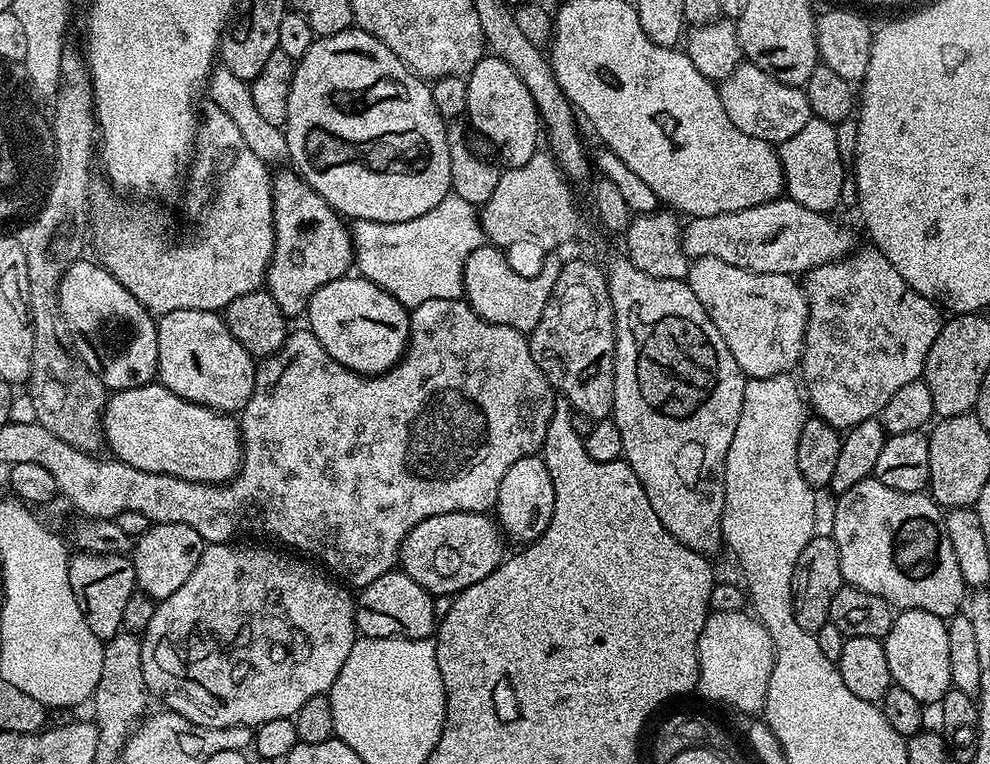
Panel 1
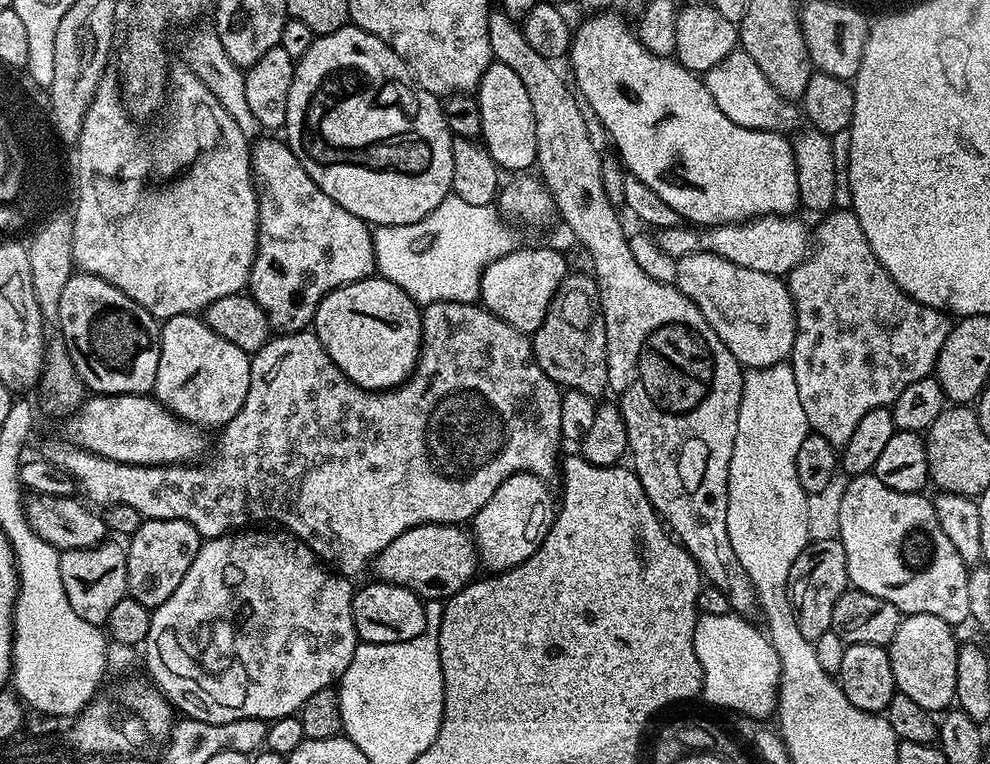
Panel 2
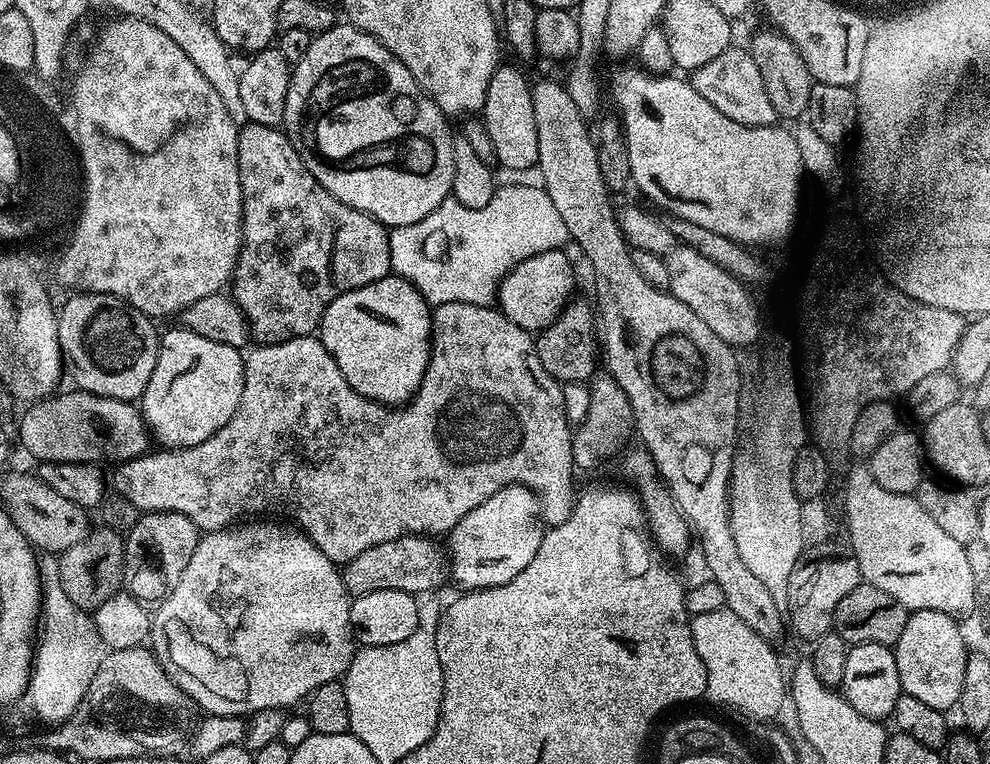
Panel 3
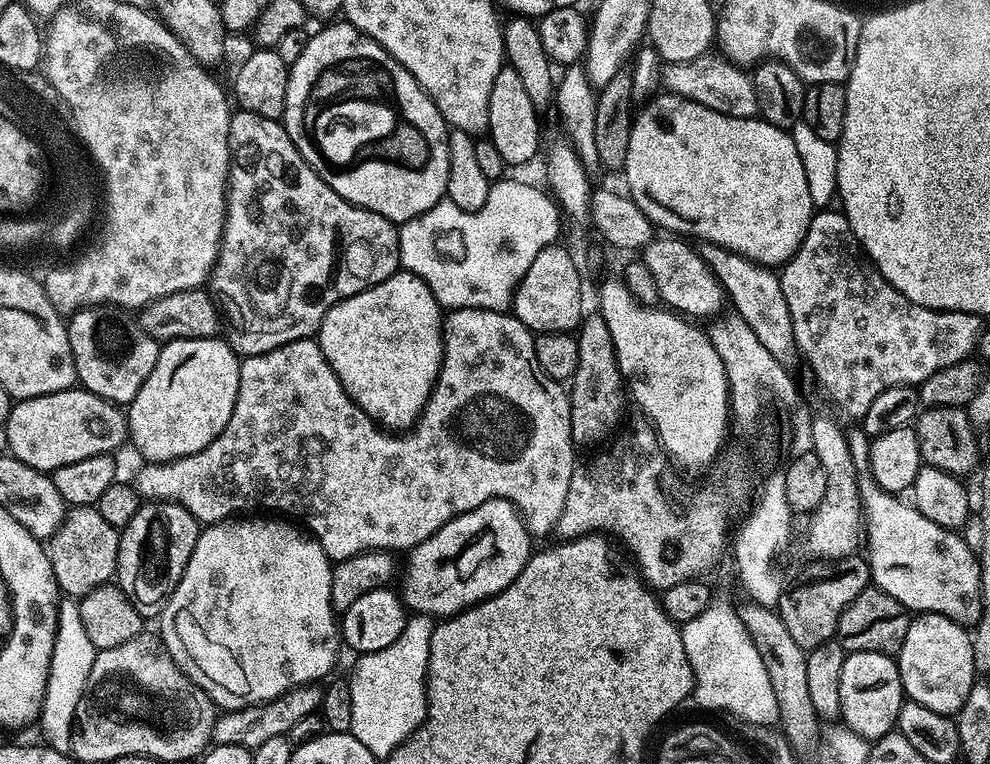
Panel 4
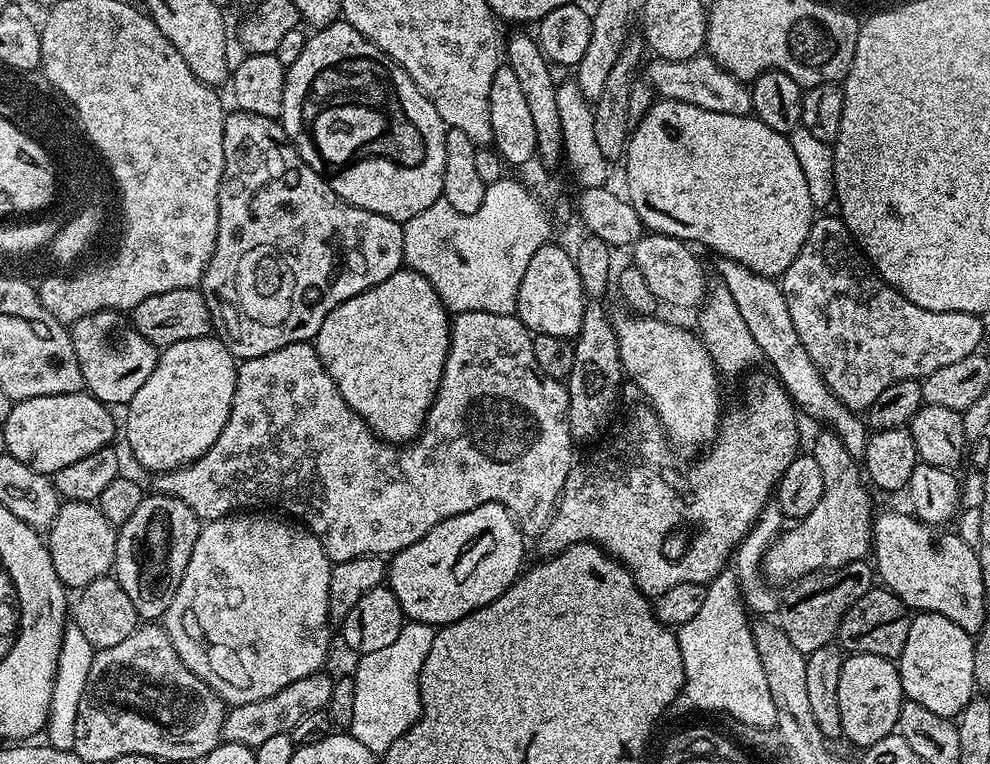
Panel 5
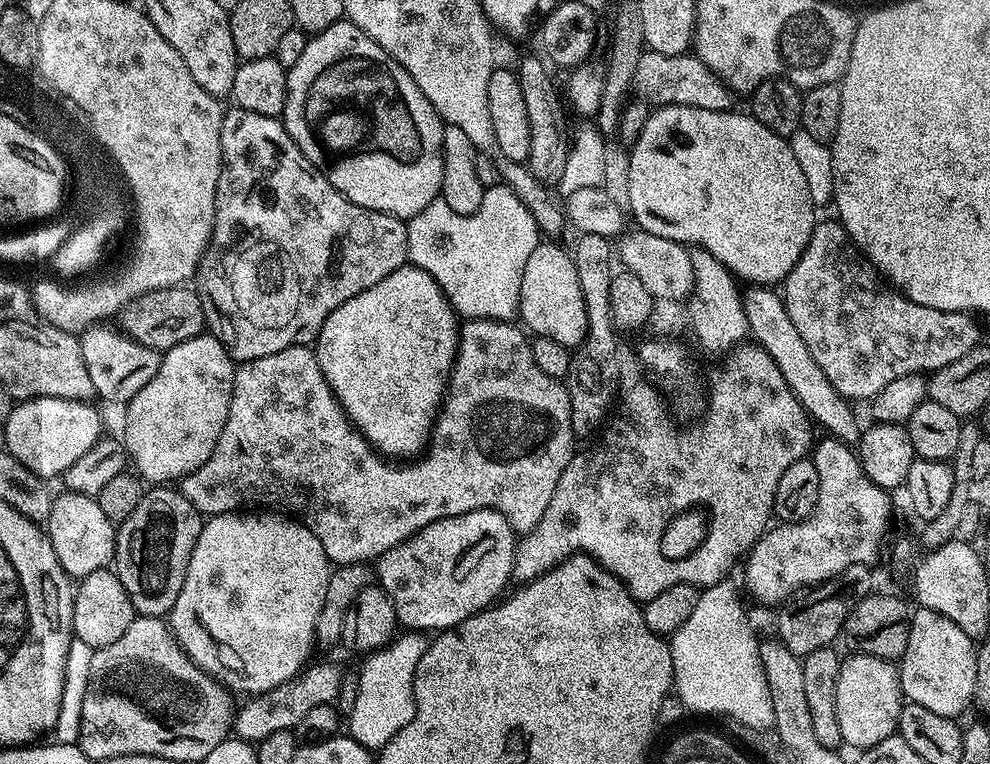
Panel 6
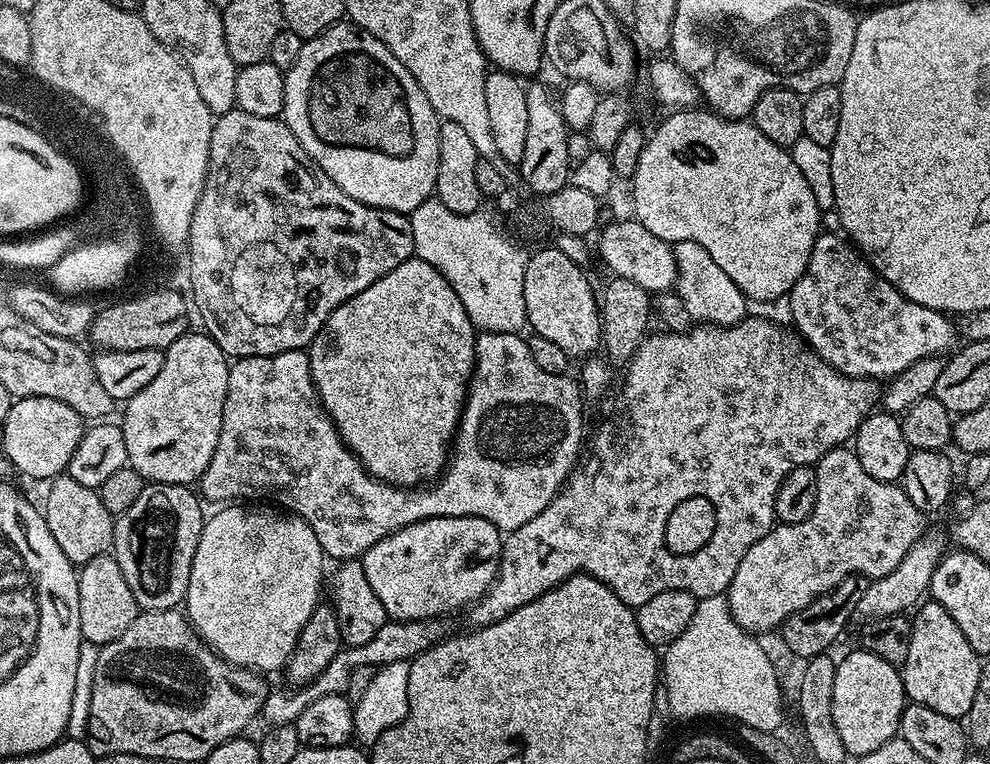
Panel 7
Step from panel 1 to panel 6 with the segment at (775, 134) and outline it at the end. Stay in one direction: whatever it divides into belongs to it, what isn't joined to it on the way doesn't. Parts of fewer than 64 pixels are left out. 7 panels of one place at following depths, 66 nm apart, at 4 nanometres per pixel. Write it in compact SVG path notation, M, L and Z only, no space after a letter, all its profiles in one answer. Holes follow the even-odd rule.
M647 49L641 54L632 79L633 97L650 106L664 107L667 104L690 105L696 109L727 111L732 98L729 89L694 54L659 54Z

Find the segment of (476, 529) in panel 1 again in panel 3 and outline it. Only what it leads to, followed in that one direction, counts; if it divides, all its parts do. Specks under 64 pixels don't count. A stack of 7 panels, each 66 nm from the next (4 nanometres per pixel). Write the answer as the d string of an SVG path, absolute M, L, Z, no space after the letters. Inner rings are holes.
M403 536L390 542L378 542L370 550L362 550L358 558L343 565L342 575L349 597L365 596L374 590L402 590L413 594L432 594L449 577L450 564L446 552L431 536Z

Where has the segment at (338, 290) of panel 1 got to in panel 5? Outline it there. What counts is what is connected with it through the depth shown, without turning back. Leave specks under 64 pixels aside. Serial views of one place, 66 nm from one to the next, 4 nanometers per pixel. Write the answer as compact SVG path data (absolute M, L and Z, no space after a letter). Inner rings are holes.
M401 270L390 274L386 282L378 282L378 286L330 310L330 314L326 314L326 322L322 322L322 330L318 330L314 347L344 401L363 418L379 439L404 446L415 441L424 429L424 420L432 409L436 391L442 382L449 335L450 313L438 298L434 286L430 286L422 274Z

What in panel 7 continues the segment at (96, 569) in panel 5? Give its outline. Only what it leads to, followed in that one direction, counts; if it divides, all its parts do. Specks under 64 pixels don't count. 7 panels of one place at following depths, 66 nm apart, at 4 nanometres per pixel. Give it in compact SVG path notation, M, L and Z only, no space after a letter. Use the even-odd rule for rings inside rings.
M67 474L55 477L47 488L48 493L42 503L44 521L46 526L50 526L50 534L54 534L54 542L62 546L62 554L66 554L66 558L77 566L90 562L90 558L95 556L105 555L112 543L114 516L102 506L99 491L82 486L82 482L74 482L74 478Z

